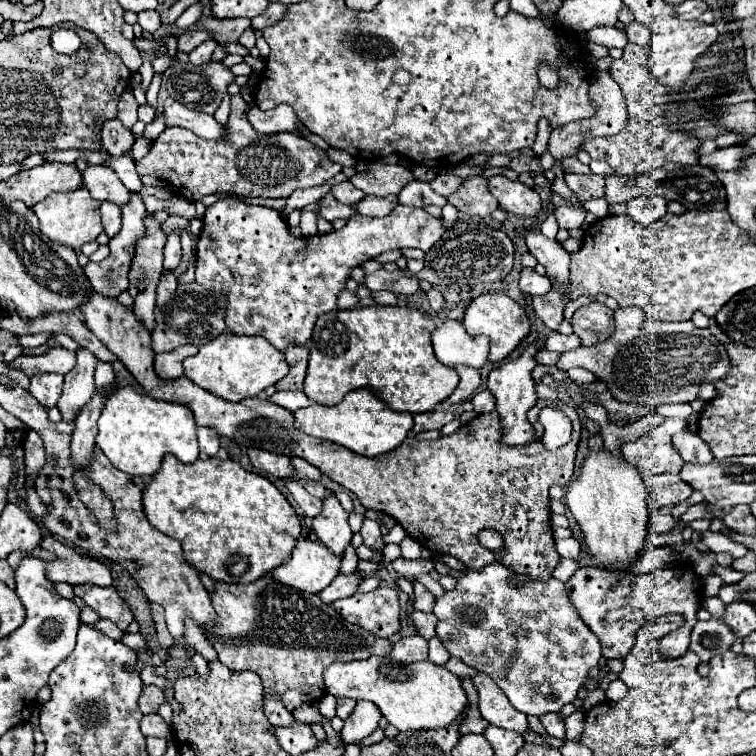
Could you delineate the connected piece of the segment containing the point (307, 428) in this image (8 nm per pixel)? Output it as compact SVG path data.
M352 390L346 394L346 398L336 406L322 406L322 404L310 404L308 408L300 408L294 412L296 416L296 428L304 434L340 444L356 454L362 456L380 456L386 454L402 444L402 440L408 436L408 430L412 430L414 420L408 412L396 412L388 408L378 396L374 396L370 390Z

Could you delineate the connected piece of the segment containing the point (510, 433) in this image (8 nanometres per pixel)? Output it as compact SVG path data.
M540 344L528 346L520 358L514 362L502 364L498 370L492 370L488 376L488 390L496 396L496 412L500 416L500 426L502 426L502 444L504 446L520 446L520 444L530 444L536 440L534 428L526 418L526 412L536 404L538 396L534 392L534 380L532 380L532 368L536 366L534 354L538 352Z

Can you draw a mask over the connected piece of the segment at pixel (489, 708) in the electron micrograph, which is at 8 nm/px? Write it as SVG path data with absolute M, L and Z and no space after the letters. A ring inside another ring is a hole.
M476 674L472 682L478 690L478 708L490 724L496 724L504 730L514 730L518 734L524 734L528 730L526 716L522 712L516 712L512 704L508 704L508 698L490 676Z

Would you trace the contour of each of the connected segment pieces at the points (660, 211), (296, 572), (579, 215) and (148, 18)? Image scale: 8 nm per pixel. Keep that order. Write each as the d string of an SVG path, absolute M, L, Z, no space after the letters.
M638 196L632 198L626 206L628 206L628 216L642 226L650 226L668 212L668 200L662 196L652 196L652 198Z
M298 540L292 558L272 570L272 576L292 588L318 594L340 572L340 558L324 544L314 540Z
M558 206L554 210L554 216L556 216L556 222L560 228L574 230L574 228L582 228L584 218L586 218L586 210L574 208L574 206Z
M144 10L138 14L138 24L142 26L142 30L156 32L160 28L160 14L156 10Z

